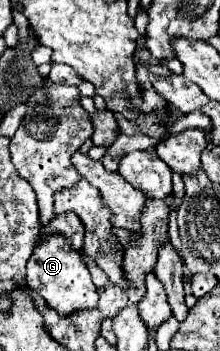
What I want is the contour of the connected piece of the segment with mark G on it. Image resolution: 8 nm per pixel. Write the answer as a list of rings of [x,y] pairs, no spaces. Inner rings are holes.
[[[48,234],[38,238],[36,248],[28,260],[28,274],[26,284],[30,290],[38,292],[50,308],[54,308],[58,314],[68,316],[70,312],[82,310],[82,308],[94,308],[98,304],[98,292],[92,284],[90,270],[86,268],[82,256],[70,248],[70,242],[60,234]]]

